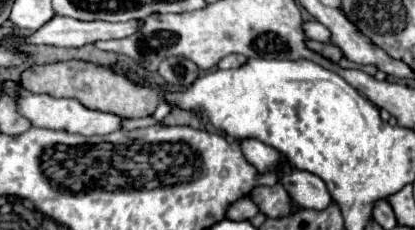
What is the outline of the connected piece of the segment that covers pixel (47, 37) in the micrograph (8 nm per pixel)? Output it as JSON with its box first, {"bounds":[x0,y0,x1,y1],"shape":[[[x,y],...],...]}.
{"bounds":[27,17,143,47],"shape":[[[53,17],[39,31],[27,37],[27,43],[47,43],[57,47],[81,47],[97,39],[123,39],[139,31],[143,21],[133,19],[125,23],[107,21],[77,21],[71,17]]]}

